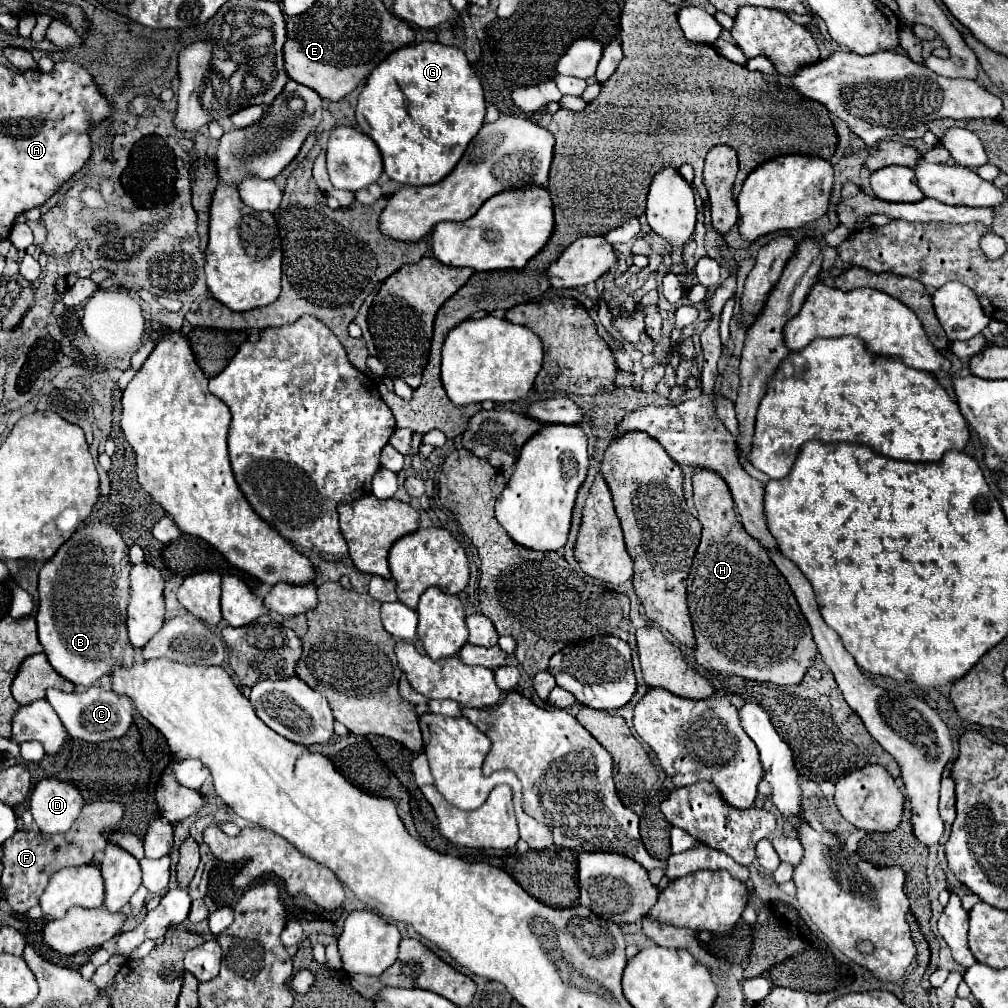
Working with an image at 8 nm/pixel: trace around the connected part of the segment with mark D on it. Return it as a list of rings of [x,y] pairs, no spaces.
[[[54,778],[36,784],[30,796],[30,812],[36,826],[46,834],[66,832],[84,806],[76,786]]]

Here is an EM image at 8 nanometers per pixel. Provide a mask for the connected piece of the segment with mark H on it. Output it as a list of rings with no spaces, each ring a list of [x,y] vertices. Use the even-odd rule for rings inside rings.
[[[694,468],[692,488],[694,506],[702,524],[702,540],[688,576],[688,608],[696,636],[696,662],[702,666],[708,662],[714,674],[734,674],[746,680],[772,682],[780,686],[798,684],[814,664],[818,650],[786,578],[770,560],[768,552],[748,536],[744,526],[736,520],[732,494],[720,474],[708,468]]]

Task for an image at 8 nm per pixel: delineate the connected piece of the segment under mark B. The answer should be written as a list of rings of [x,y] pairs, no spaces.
[[[110,516],[98,524],[86,524],[78,528],[68,542],[50,558],[40,570],[40,608],[38,608],[38,638],[44,646],[48,662],[58,670],[60,676],[74,682],[76,686],[92,686],[102,676],[112,676],[116,666],[132,666],[134,648],[126,634],[126,604],[128,604],[128,546],[122,540],[120,516]]]

